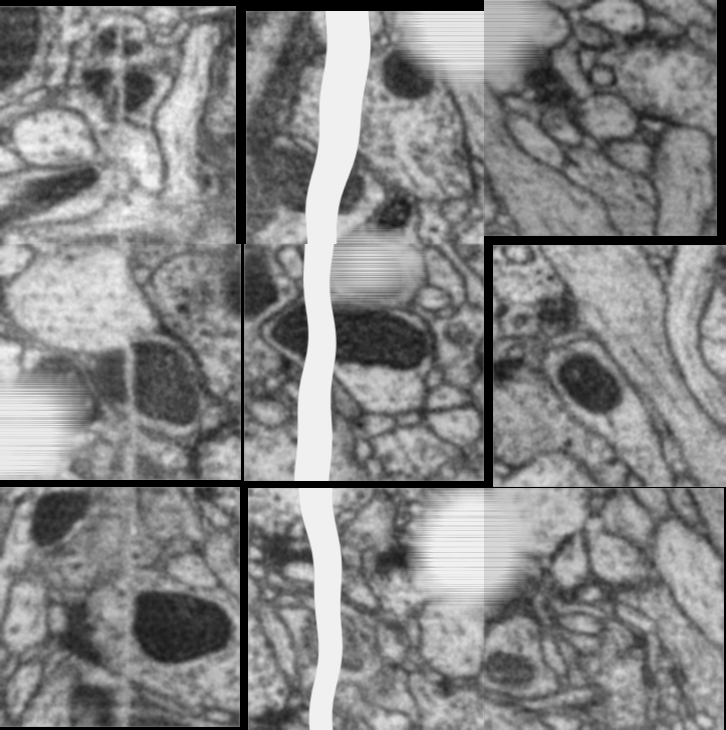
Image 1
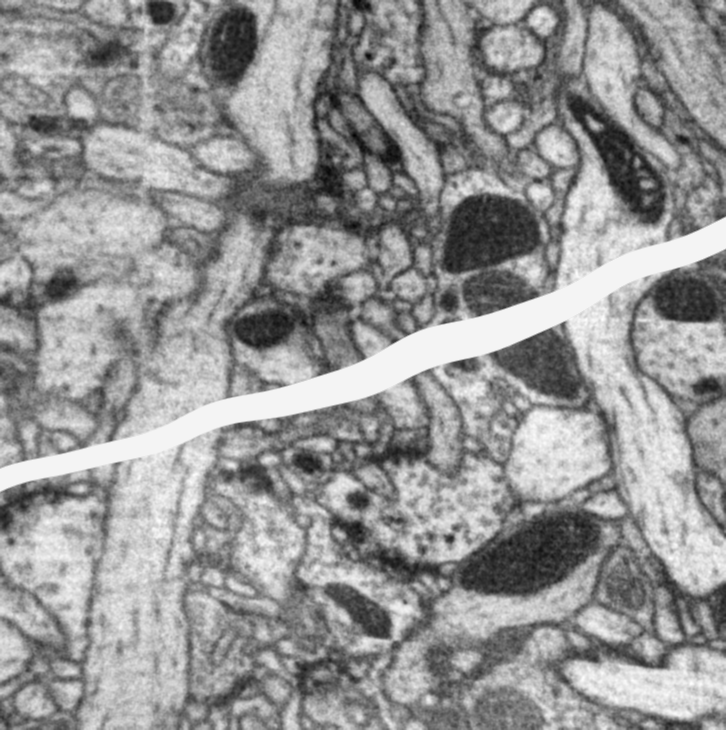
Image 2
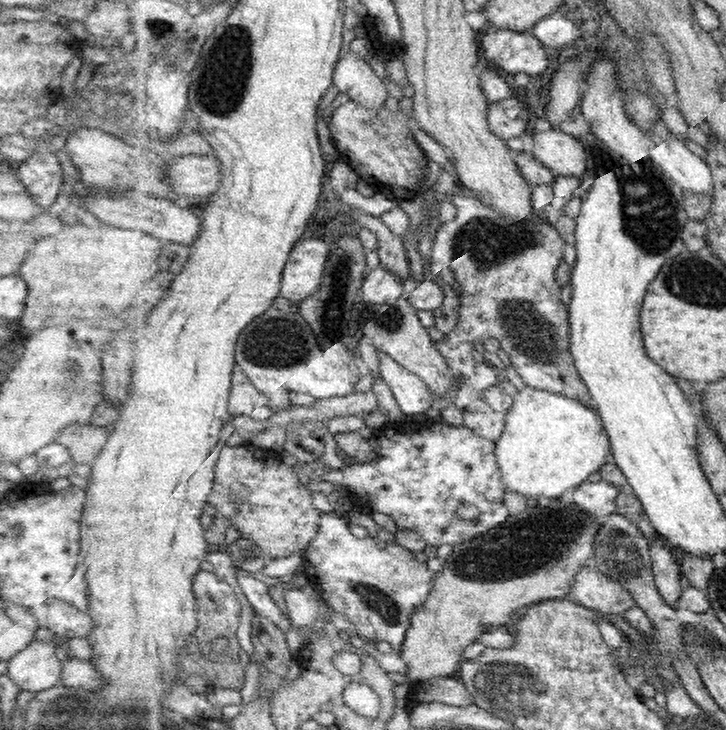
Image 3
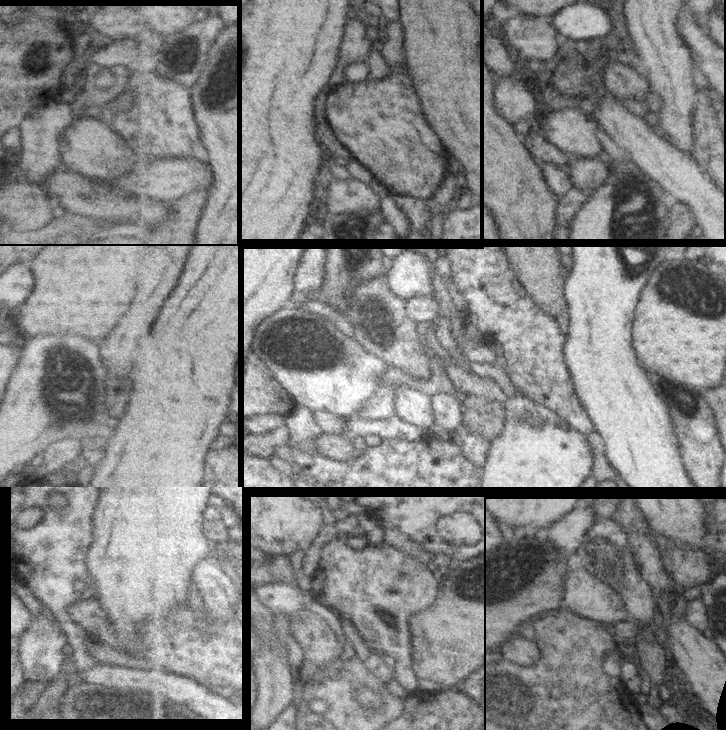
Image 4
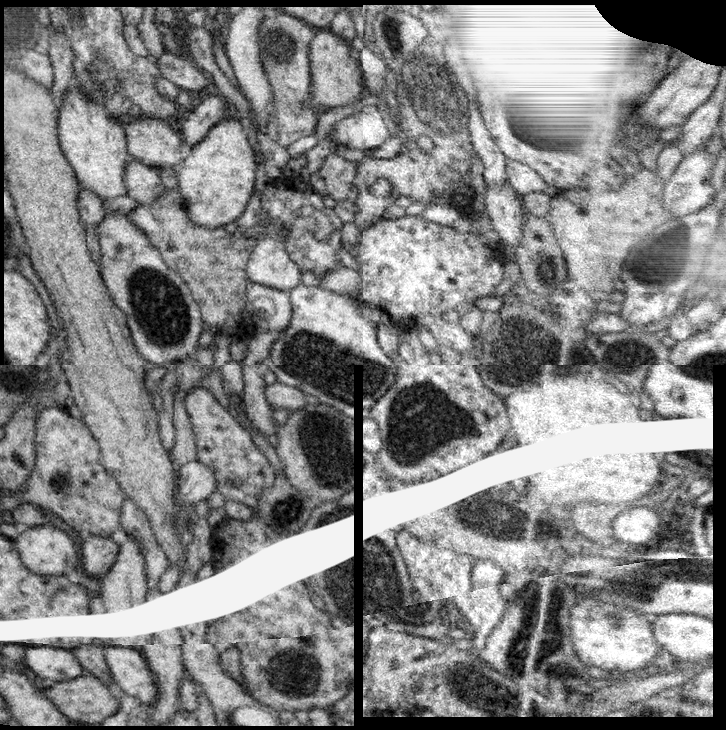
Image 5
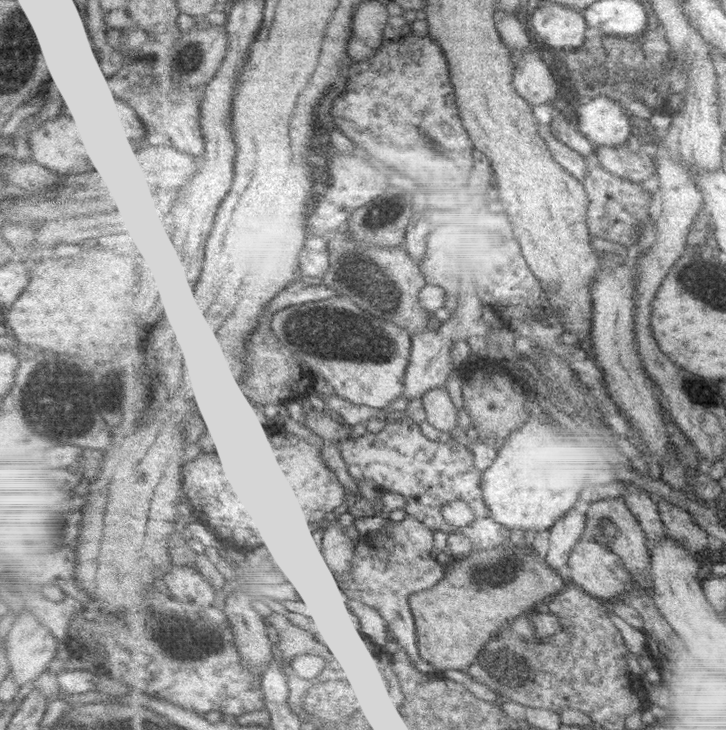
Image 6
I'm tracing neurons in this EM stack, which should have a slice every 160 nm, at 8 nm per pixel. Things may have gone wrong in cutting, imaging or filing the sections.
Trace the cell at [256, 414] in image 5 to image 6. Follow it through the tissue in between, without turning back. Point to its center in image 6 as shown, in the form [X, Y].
[419, 230]

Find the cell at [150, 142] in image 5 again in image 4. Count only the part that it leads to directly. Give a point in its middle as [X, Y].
[585, 595]

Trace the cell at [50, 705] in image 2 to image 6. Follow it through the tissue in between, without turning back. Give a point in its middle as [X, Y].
[29, 647]

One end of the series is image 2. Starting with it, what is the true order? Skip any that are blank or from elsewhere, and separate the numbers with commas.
2, 3, 4, 6, 1, 5

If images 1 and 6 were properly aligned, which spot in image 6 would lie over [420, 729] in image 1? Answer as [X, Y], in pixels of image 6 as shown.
[413, 721]

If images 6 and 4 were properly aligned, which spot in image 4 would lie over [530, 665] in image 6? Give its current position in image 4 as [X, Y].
[520, 681]

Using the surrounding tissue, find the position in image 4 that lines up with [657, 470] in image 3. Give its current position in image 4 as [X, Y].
[649, 479]

